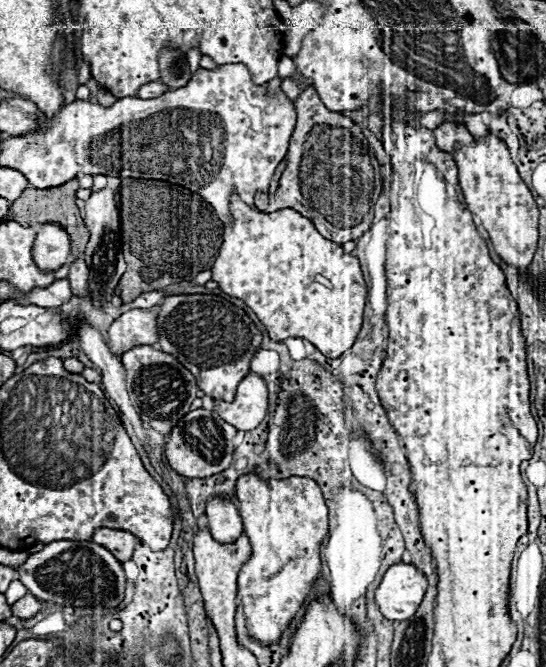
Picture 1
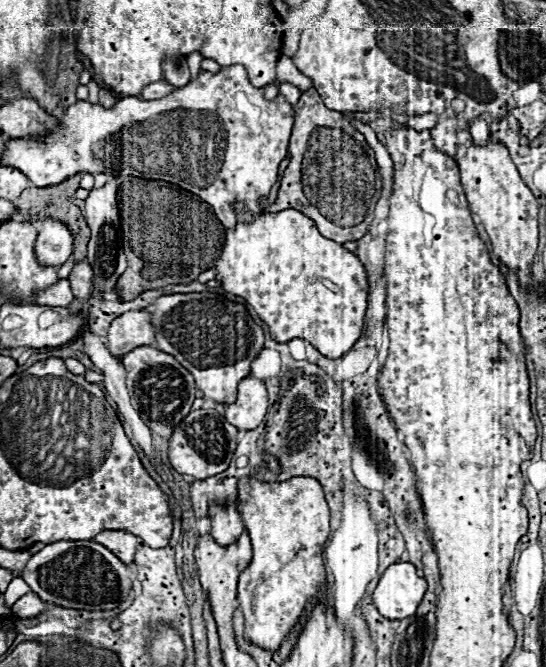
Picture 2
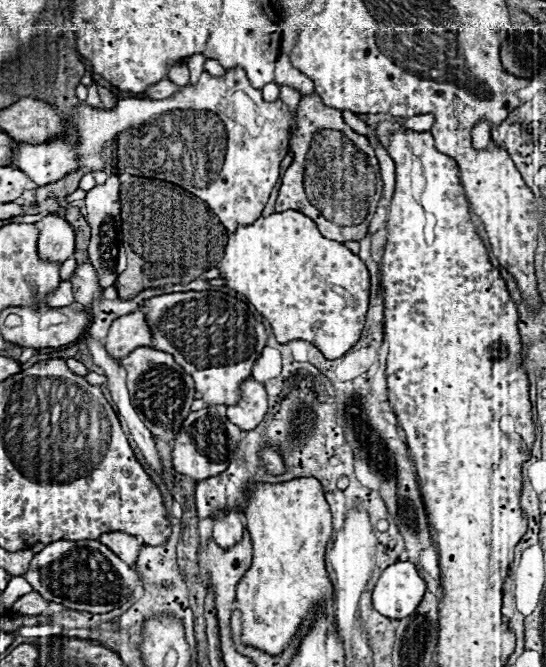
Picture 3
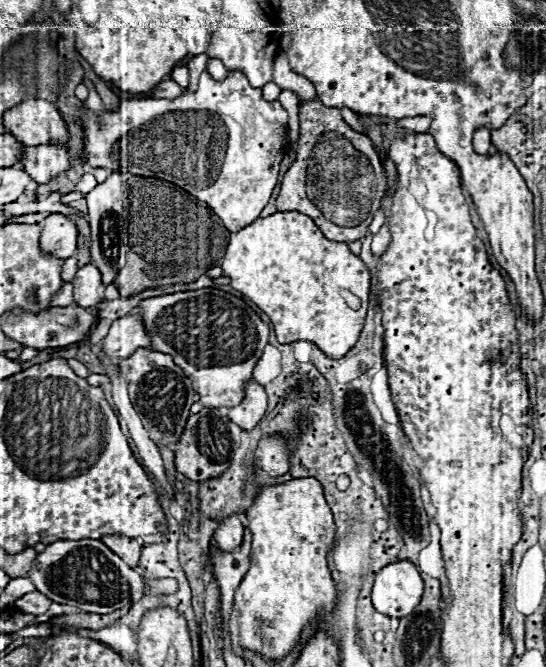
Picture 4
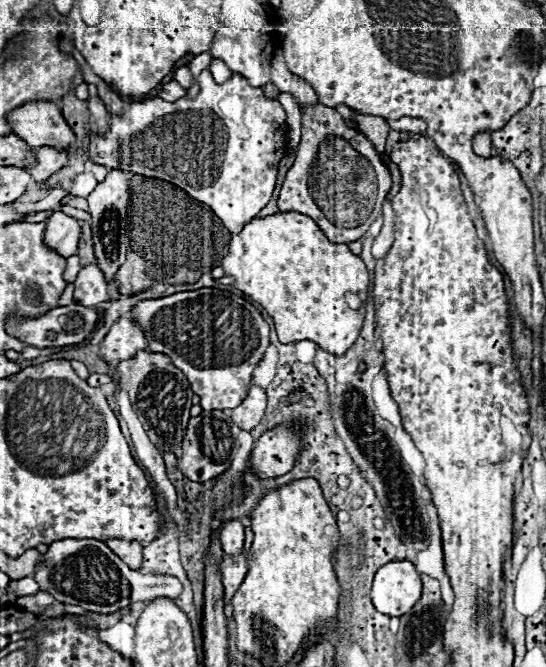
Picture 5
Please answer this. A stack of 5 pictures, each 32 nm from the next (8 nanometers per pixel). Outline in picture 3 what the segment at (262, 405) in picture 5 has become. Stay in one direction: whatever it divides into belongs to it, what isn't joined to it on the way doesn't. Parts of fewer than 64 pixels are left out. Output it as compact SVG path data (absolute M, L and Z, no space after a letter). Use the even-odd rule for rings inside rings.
M248 378L240 384L240 400L234 406L226 408L226 418L236 424L240 430L256 428L266 414L266 390L264 384Z

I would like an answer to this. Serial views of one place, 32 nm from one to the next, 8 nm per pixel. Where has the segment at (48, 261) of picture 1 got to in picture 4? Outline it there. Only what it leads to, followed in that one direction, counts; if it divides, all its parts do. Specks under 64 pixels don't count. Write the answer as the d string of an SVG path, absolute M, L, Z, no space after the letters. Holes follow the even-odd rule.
M50 214L40 222L40 226L40 248L44 254L50 254L60 260L66 260L76 254L78 230L72 220L68 220L64 214Z

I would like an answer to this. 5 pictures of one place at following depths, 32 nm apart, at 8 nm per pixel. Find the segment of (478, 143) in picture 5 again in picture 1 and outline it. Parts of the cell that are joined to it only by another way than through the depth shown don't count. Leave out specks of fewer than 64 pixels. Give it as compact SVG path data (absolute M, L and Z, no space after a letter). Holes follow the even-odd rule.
M458 114L458 122L462 122L474 136L486 136L488 124L482 120L480 114Z

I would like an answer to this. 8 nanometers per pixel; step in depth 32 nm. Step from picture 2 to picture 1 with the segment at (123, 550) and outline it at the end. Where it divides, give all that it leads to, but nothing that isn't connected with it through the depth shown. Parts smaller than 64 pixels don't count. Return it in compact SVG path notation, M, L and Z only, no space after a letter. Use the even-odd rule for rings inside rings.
M98 528L92 538L92 542L104 546L106 550L110 550L120 562L126 562L132 558L134 552L134 542L136 536L132 536L130 532L122 532L122 530L110 530L110 528Z

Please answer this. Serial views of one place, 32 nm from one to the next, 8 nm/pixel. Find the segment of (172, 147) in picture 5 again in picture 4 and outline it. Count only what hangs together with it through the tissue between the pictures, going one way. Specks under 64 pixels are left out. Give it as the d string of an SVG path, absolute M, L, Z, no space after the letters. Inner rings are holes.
M230 70L222 82L214 80L208 72L202 72L198 90L184 90L174 100L130 98L122 100L118 110L102 114L82 108L80 124L84 138L84 164L116 172L126 168L126 172L136 176L168 180L206 202L224 222L228 232L238 232L244 224L252 224L252 220L260 216L278 182L278 168L288 146L288 112L278 100L266 102L262 90L252 88L240 70Z

